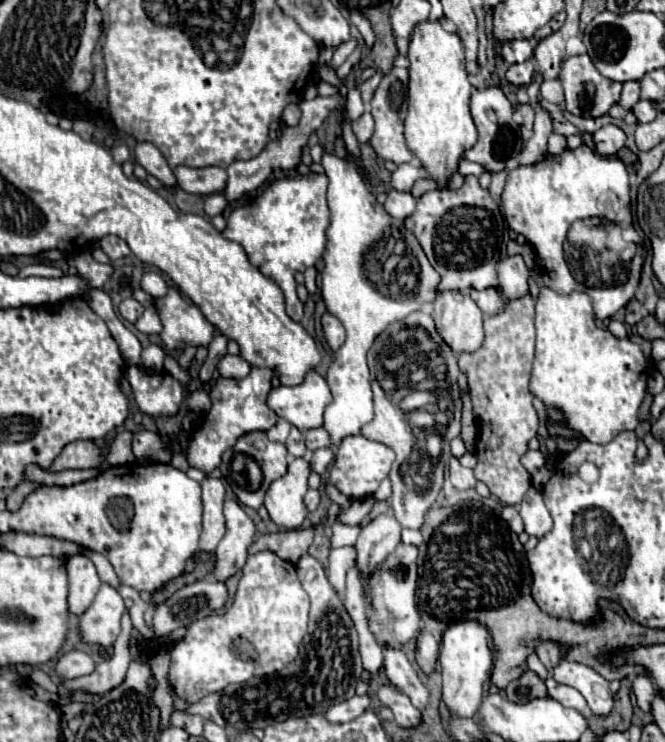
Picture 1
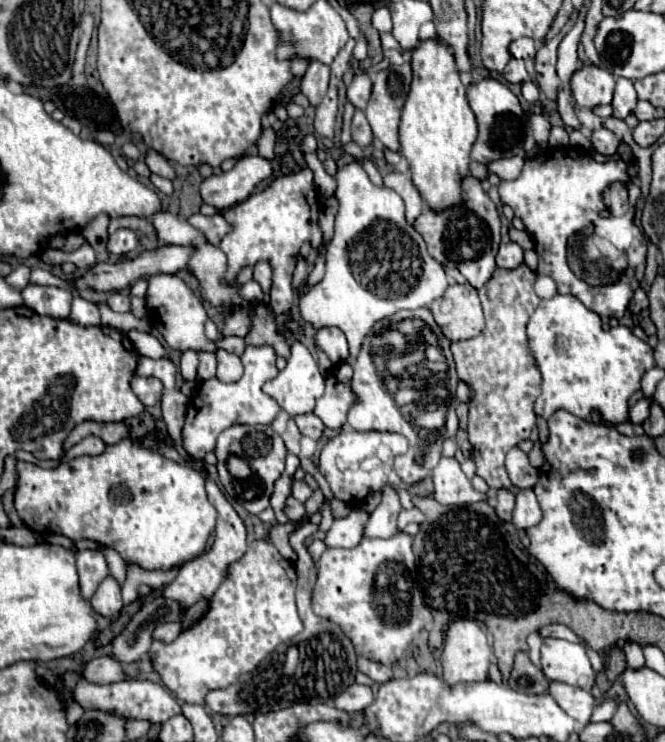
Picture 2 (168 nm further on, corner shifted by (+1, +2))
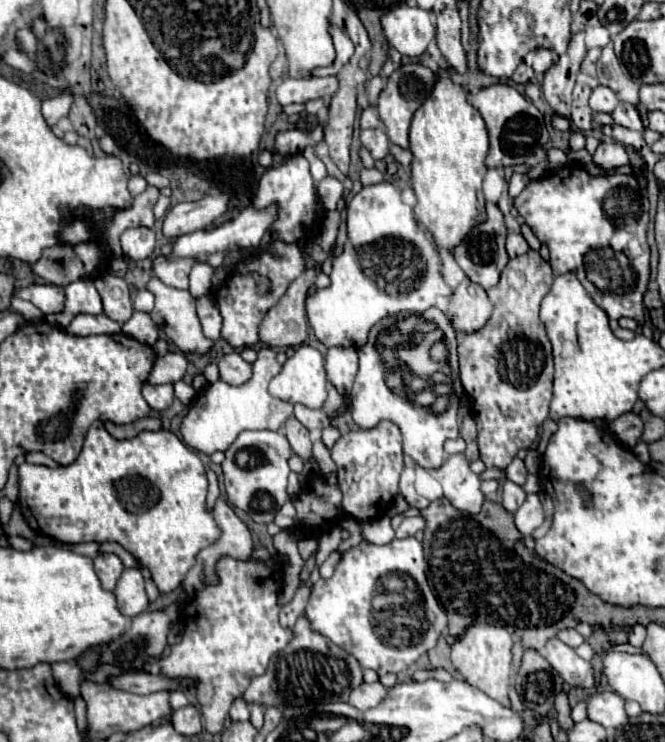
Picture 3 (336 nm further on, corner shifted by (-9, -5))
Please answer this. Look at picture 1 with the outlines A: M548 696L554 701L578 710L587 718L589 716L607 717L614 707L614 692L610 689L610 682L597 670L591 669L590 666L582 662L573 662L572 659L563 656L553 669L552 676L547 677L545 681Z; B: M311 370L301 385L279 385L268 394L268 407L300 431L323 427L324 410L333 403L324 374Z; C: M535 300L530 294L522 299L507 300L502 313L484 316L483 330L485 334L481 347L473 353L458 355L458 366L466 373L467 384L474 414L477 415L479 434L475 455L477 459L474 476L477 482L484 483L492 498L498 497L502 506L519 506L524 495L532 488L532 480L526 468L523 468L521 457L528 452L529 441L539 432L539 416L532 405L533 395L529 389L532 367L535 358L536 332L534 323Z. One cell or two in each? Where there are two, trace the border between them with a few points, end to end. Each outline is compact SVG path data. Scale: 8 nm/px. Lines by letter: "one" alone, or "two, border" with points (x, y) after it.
A: two, border (552, 675), (558, 682), (572, 686), (579, 692), (591, 715)
B: one
C: one

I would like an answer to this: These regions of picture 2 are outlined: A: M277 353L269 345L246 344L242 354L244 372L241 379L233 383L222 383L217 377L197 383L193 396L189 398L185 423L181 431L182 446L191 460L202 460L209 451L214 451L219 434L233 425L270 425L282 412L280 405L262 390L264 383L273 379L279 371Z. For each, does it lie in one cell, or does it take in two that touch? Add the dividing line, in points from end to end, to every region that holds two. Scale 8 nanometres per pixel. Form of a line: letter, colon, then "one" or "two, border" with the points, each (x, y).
A: one

